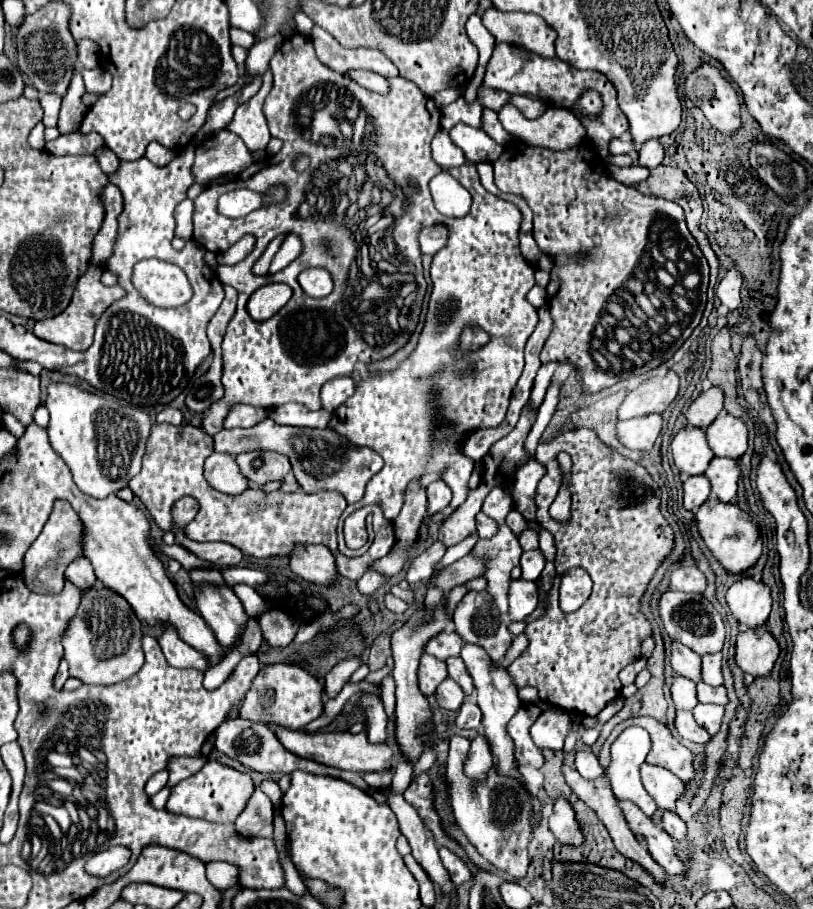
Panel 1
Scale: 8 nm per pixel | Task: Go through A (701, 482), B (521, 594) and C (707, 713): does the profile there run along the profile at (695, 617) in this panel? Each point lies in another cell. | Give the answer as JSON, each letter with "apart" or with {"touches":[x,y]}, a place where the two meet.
{"A":"apart","B":"apart","C":"apart"}

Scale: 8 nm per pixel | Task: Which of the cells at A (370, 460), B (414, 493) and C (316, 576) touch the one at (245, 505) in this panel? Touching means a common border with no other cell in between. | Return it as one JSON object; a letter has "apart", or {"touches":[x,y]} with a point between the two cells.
{"A":{"touches":[327,490]},"B":{"touches":[394,536]},"C":{"touches":[319,544]}}

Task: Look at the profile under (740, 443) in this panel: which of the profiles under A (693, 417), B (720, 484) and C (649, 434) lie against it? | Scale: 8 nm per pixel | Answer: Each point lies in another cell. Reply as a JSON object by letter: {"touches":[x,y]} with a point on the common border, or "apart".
{"A":{"touches":[714,420]},"B":{"touches":[726,457]},"C":"apart"}

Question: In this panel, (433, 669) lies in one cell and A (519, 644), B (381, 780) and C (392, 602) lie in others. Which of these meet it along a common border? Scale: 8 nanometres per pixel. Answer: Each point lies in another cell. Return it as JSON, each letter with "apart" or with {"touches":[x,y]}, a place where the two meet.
{"A":"apart","B":"apart","C":"apart"}

